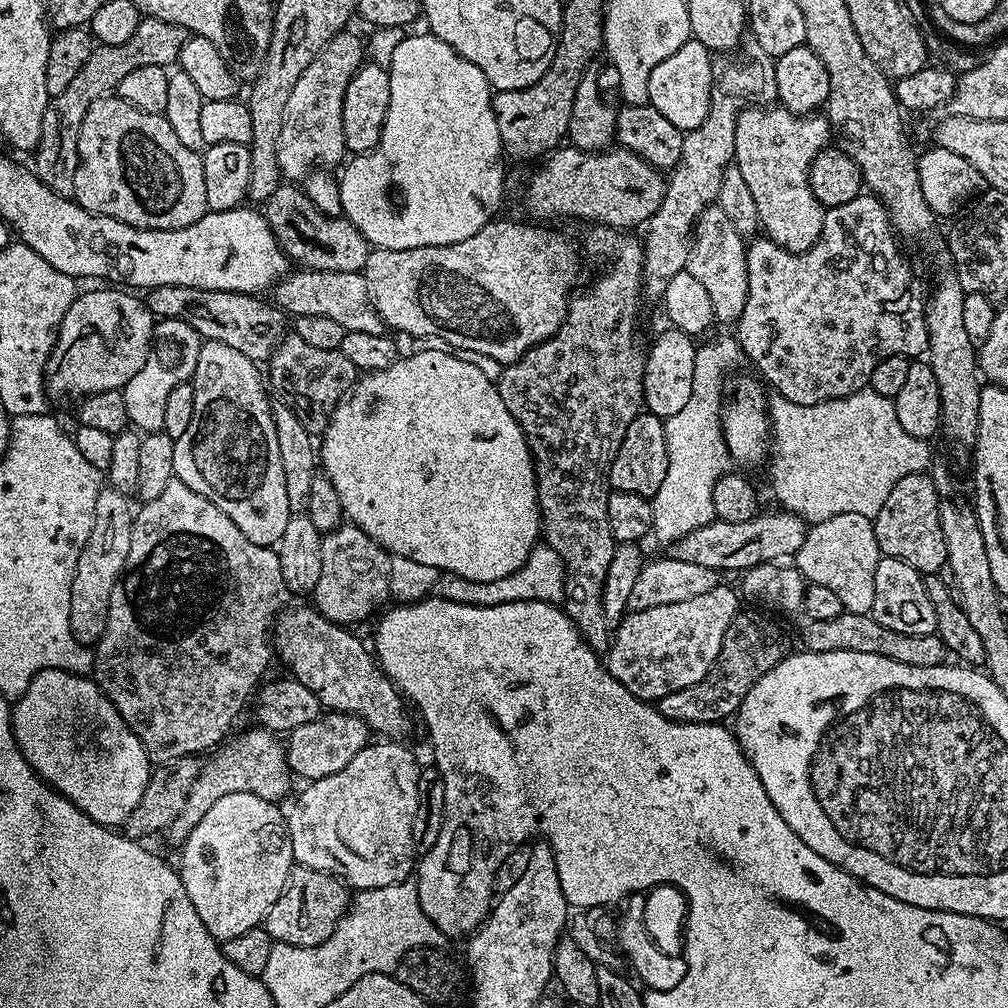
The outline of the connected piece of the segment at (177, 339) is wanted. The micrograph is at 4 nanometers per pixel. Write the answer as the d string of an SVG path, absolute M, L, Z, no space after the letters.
M182 318L161 319L155 325L152 351L146 358L146 366L142 366L142 370L138 370L138 374L134 374L134 378L130 378L130 382L126 382L122 389L128 423L133 429L144 434L163 429L162 417L166 414L166 397L170 395L170 390L174 390L174 386L191 381L201 343L202 338L196 333L194 326L190 326Z

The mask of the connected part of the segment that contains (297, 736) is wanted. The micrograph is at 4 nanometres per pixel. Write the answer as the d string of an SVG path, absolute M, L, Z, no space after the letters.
M325 711L314 722L306 722L306 726L298 726L298 730L287 733L286 751L291 775L311 782L338 774L338 770L342 770L342 766L369 743L370 729L362 718L350 712Z

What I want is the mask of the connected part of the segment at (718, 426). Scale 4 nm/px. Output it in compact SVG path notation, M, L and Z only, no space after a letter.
M731 335L720 336L717 340L705 339L696 349L694 358L694 386L690 399L678 414L664 420L668 469L662 486L658 486L652 502L652 531L665 546L671 546L690 530L706 526L716 519L714 514L714 482L729 471L730 457L724 441L722 427L722 396L724 375L742 360L740 343Z

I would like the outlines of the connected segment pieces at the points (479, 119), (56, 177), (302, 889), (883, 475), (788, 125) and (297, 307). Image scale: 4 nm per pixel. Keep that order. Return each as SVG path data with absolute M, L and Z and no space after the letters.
M408 36L396 44L392 52L392 64L388 68L390 74L390 106L386 110L386 122L382 126L382 138L372 152L356 154L343 165L344 173L338 176L341 194L341 210L343 217L356 227L372 248L386 250L414 250L418 246L450 246L454 242L463 242L470 234L478 234L482 226L491 224L500 203L504 200L504 143L498 134L498 122L494 118L492 97L494 89L489 84L486 74L474 66L466 58L462 58L446 42L437 36Z
M146 16L141 19L138 30L134 30L132 37L127 42L122 42L122 46L101 44L93 47L90 58L86 58L86 66L78 70L78 75L71 80L70 86L66 86L62 94L53 96L48 101L42 120L42 138L34 149L36 177L58 195L68 199L74 197L74 176L80 161L78 135L81 134L82 121L86 118L90 102L99 100L105 94L115 93L118 82L122 82L122 78L130 74L130 70L138 70L138 66L168 68L175 65L179 61L185 39L183 28Z
M296 864L290 870L287 886L282 890L278 902L270 906L262 926L275 943L309 948L326 942L349 908L349 889L337 877Z
M861 388L846 398L802 406L786 398L773 395L768 409L770 419L770 455L767 457L768 476L772 479L772 492L780 499L779 507L785 512L798 514L809 525L834 518L834 514L862 514L875 518L882 510L882 502L890 490L906 474L927 473L934 457L929 441L919 440L898 423L896 402L891 396L874 394L872 388Z
M749 106L743 108L738 116L734 134L734 167L742 170L742 179L746 186L750 186L750 195L758 205L763 235L791 252L810 250L822 234L826 209L818 202L812 189L812 163L821 150L829 147L831 136L834 136L834 129L824 114L800 116L783 106Z
M292 270L283 279L277 281L271 289L270 296L276 307L285 313L322 314L330 318L330 322L338 322L338 326L342 326L345 332L362 334L385 334L386 332L384 319L372 304L366 278L358 272Z

